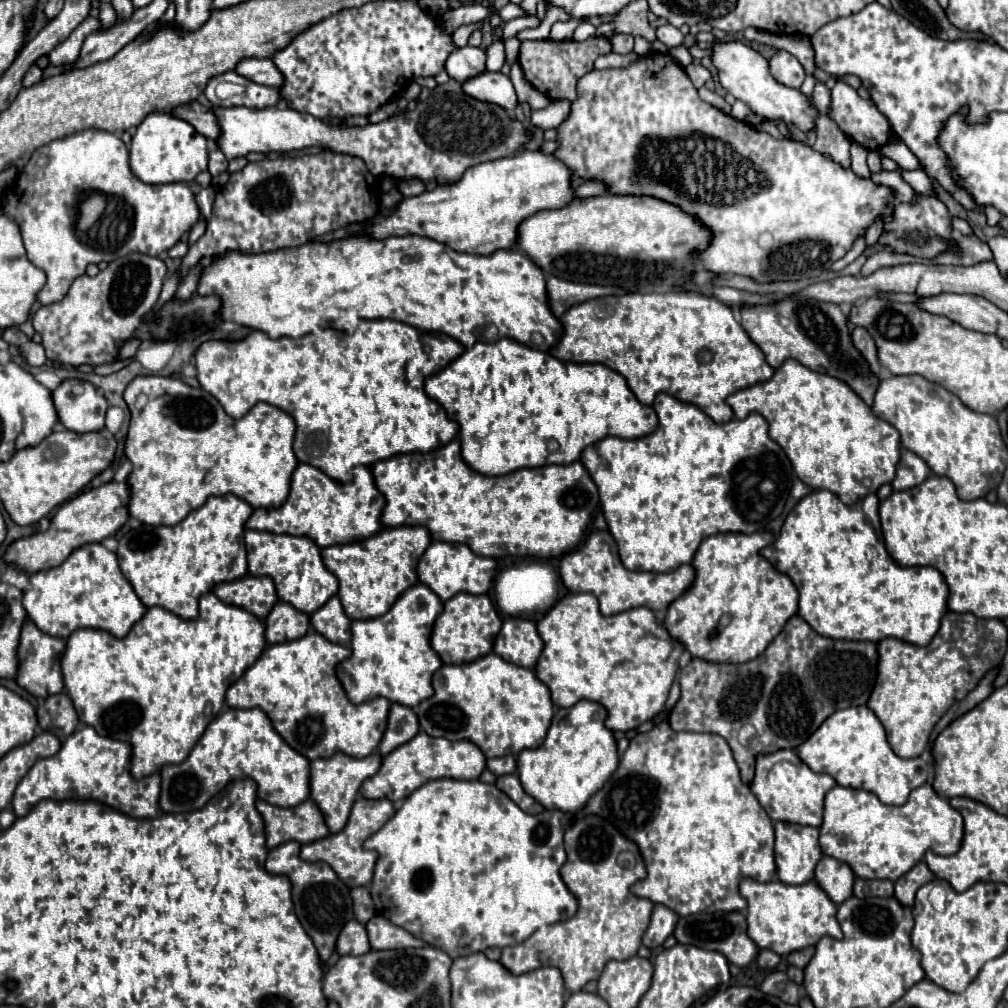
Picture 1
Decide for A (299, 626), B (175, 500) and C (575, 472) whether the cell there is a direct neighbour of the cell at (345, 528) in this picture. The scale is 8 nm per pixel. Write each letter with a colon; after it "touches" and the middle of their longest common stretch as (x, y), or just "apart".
A: apart
B: touches (286, 498)
C: touches (382, 493)

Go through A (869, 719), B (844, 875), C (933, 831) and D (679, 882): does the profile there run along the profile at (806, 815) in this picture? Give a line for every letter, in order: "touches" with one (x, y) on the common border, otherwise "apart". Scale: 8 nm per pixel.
A: touches (812, 769)
B: apart
C: touches (823, 805)
D: touches (760, 803)

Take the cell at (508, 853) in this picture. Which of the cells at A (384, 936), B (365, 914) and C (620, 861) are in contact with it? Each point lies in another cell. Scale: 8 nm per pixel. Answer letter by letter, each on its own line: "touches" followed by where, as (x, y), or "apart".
A: touches (403, 928)
B: touches (372, 900)
C: touches (565, 884)

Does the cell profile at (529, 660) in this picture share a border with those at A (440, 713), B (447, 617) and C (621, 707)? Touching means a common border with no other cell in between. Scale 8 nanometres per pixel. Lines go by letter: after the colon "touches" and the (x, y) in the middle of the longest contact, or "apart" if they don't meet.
A: touches (512, 663)
B: touches (497, 633)
C: touches (542, 641)

